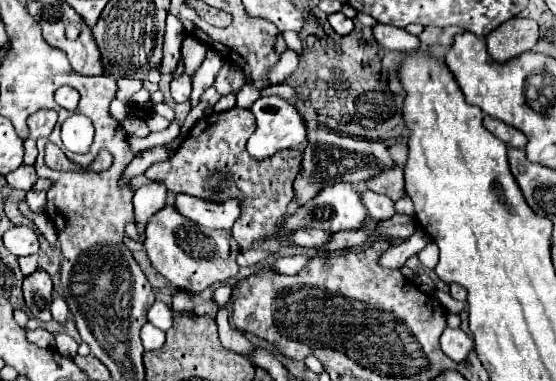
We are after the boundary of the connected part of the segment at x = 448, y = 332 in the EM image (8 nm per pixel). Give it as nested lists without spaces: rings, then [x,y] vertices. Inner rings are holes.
[[[446,328],[442,338],[440,338],[440,346],[442,346],[442,352],[452,358],[454,362],[464,362],[468,358],[468,354],[474,350],[474,342],[472,338],[460,330],[460,328]]]

